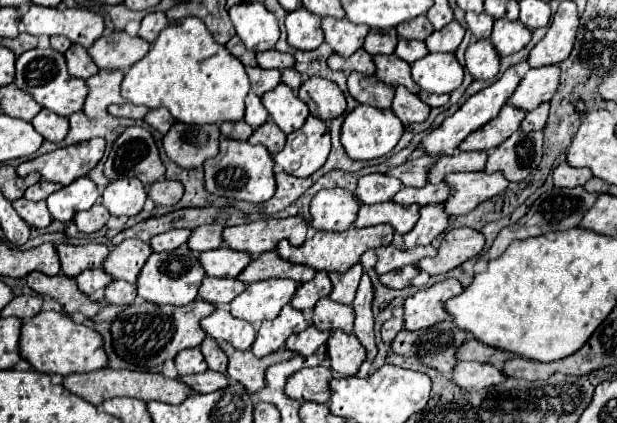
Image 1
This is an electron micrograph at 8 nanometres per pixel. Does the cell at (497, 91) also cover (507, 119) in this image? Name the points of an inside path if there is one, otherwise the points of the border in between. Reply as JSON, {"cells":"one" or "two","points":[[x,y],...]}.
{"cells":"two","points":[[458,150],[458,146],[472,132],[475,132],[478,128],[481,128],[484,124],[498,116],[500,110],[506,104]]}

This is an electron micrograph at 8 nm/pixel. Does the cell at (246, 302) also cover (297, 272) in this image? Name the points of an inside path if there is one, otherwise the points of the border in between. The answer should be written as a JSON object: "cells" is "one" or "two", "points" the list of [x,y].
{"cells":"two","points":[[247,285],[253,284],[254,282],[261,282],[262,280],[269,280],[272,278],[295,280],[299,284]]}

